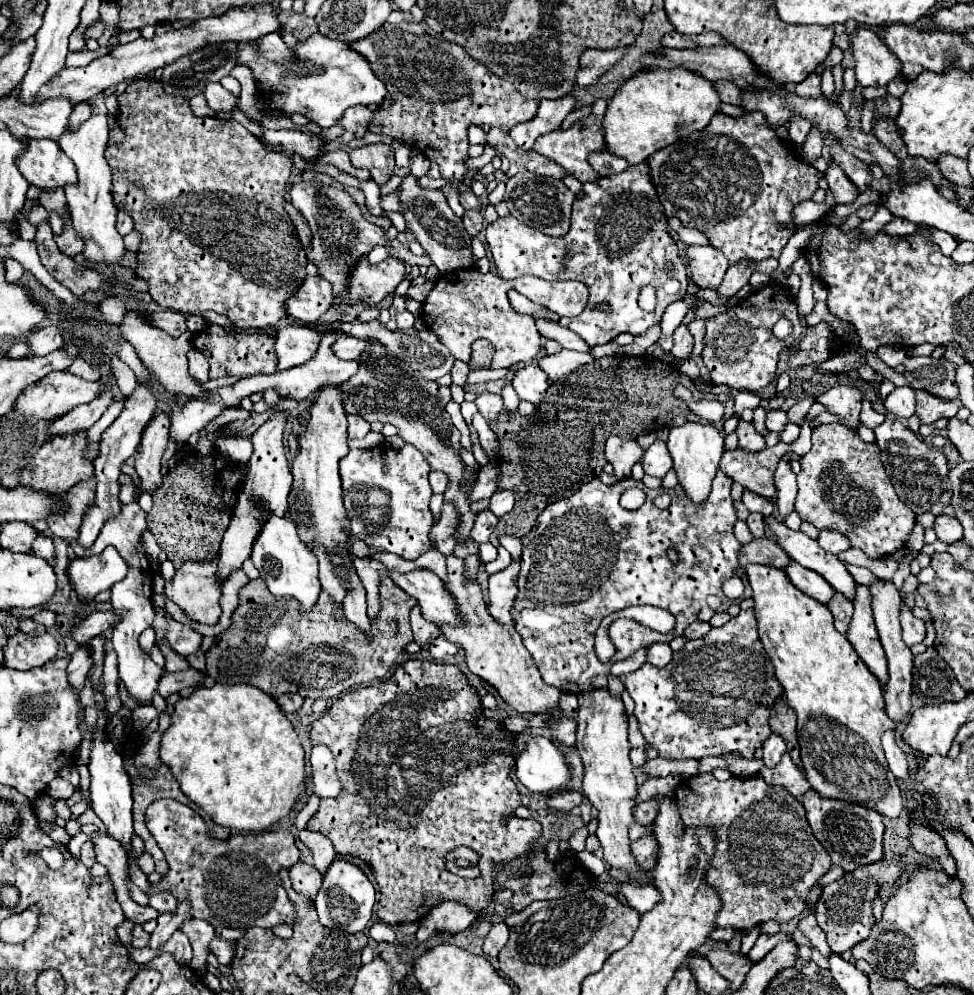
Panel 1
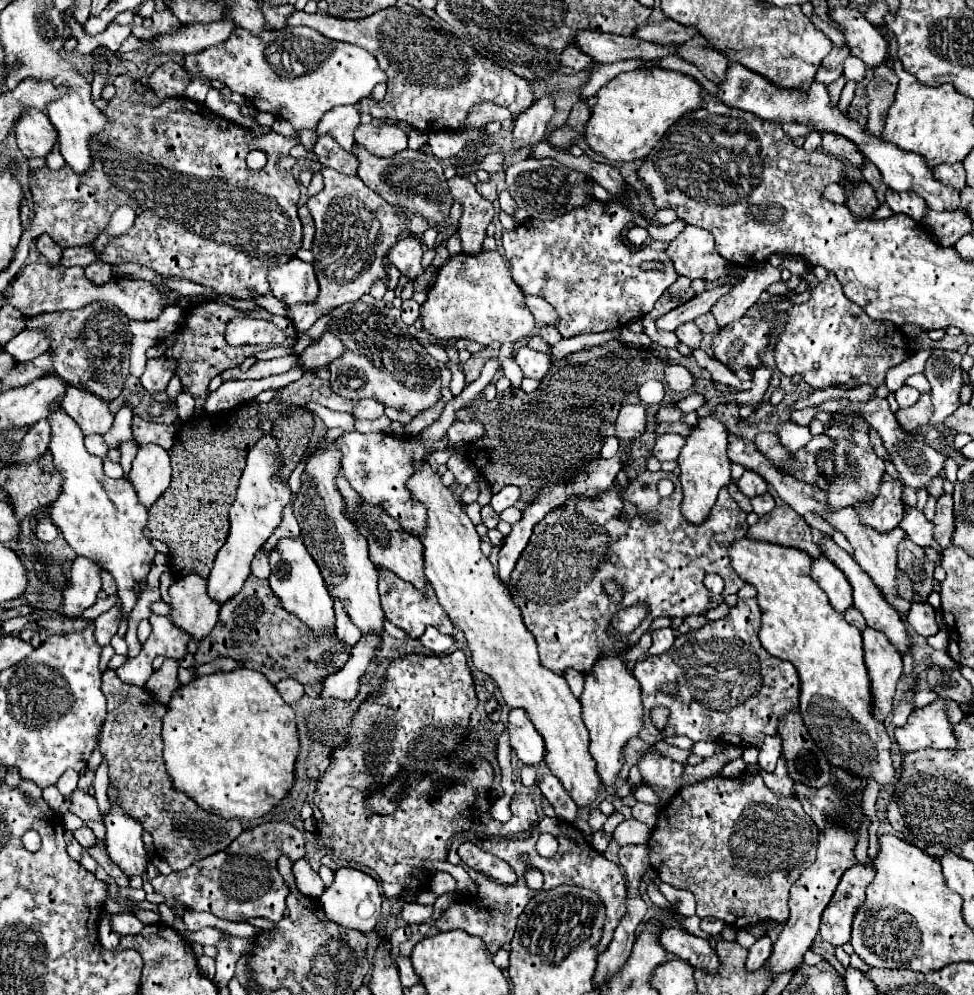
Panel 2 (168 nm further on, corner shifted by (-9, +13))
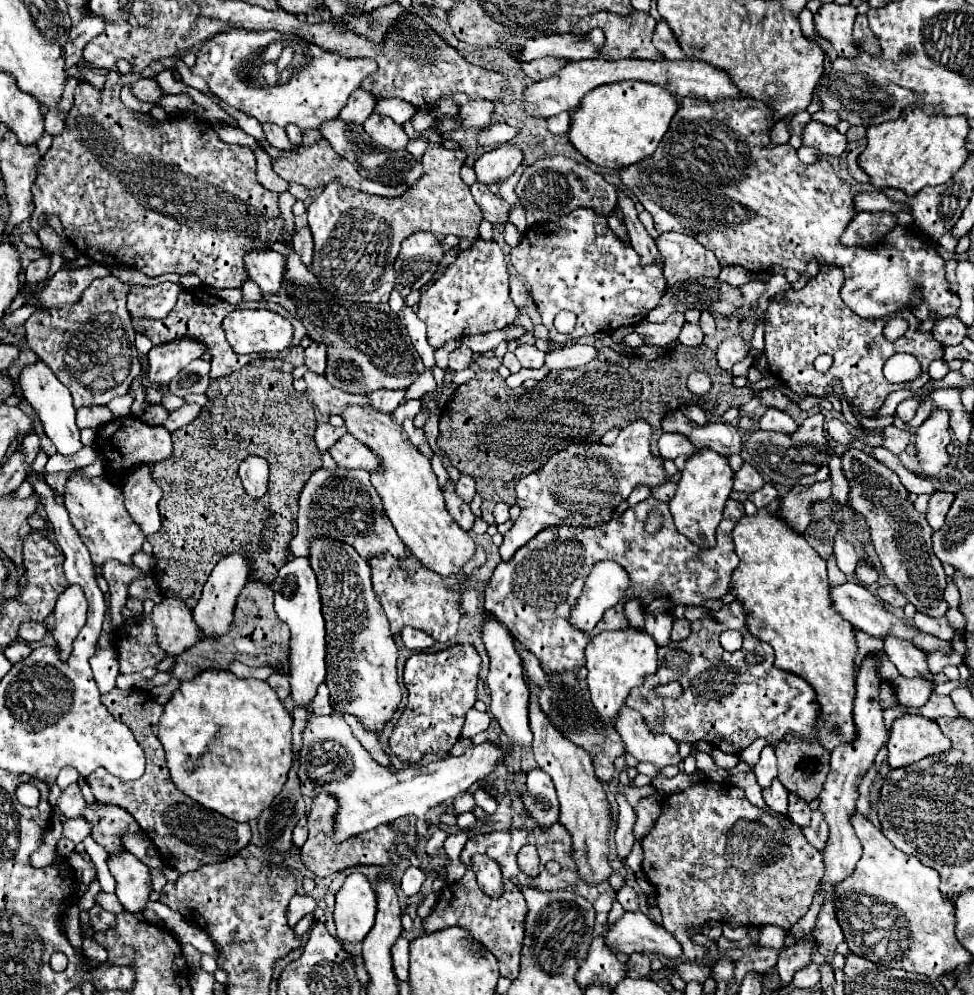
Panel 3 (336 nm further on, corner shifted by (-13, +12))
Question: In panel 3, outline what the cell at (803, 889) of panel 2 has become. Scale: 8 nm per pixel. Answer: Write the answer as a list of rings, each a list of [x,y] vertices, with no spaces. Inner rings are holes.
[[[865,657],[863,665],[861,665],[861,673],[857,677],[857,695],[853,701],[853,721],[855,721],[857,737],[847,745],[839,745],[831,753],[831,771],[827,775],[823,791],[821,791],[819,809],[825,817],[825,821],[829,823],[829,841],[827,841],[825,851],[823,851],[825,875],[819,881],[819,887],[825,895],[833,893],[835,883],[839,883],[843,877],[853,873],[853,869],[861,857],[861,845],[859,845],[859,839],[855,837],[855,831],[853,831],[849,819],[855,813],[857,785],[861,783],[861,777],[871,767],[875,755],[887,743],[887,737],[889,737],[889,733],[883,725],[883,709],[879,709],[879,683],[881,683],[881,679],[875,673],[873,659]]]

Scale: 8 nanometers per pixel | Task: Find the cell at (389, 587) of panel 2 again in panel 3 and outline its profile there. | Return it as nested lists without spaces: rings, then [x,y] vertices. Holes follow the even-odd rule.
[[[407,551],[407,557],[393,557],[391,553],[379,553],[367,559],[371,567],[371,581],[375,595],[385,609],[391,623],[391,633],[399,633],[403,627],[413,627],[429,633],[435,641],[445,643],[457,633],[457,623],[461,619],[459,609],[459,583],[455,577],[441,577],[439,573],[427,569]]]

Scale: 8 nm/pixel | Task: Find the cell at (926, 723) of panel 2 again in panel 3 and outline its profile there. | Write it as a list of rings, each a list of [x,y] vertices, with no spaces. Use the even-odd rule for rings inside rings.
[[[903,715],[893,721],[887,741],[887,763],[891,769],[907,767],[927,755],[943,753],[949,747],[951,743],[939,733],[939,725],[933,719]]]

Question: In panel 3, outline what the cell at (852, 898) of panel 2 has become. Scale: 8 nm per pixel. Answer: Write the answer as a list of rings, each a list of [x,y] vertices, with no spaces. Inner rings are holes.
[[[827,899],[823,903],[819,915],[817,915],[817,923],[815,923],[815,929],[813,929],[813,939],[829,951],[835,951],[835,947],[845,941],[843,931],[839,929],[839,923],[835,921],[833,899]]]

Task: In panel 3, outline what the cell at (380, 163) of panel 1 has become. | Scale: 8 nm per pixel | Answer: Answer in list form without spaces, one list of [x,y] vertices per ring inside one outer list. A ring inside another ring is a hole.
[[[371,113],[369,119],[363,123],[363,127],[375,143],[379,143],[381,147],[387,147],[391,151],[403,149],[403,145],[407,145],[407,141],[409,141],[409,137],[401,125],[397,125],[391,117],[385,117],[379,113]]]

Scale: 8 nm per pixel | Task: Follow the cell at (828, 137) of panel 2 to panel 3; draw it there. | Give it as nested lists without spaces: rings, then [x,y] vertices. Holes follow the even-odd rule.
[[[809,121],[803,129],[803,145],[815,147],[819,153],[841,157],[847,147],[847,137],[833,127],[825,127],[819,121]]]

